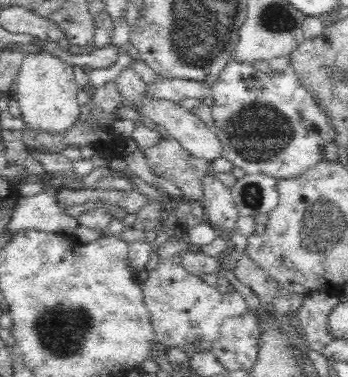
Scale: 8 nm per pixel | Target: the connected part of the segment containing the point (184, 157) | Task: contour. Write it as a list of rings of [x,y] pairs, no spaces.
[[[162,136],[154,145],[144,149],[144,156],[156,176],[171,180],[184,193],[185,201],[203,199],[203,177],[209,171],[206,160],[194,157],[172,136]]]

